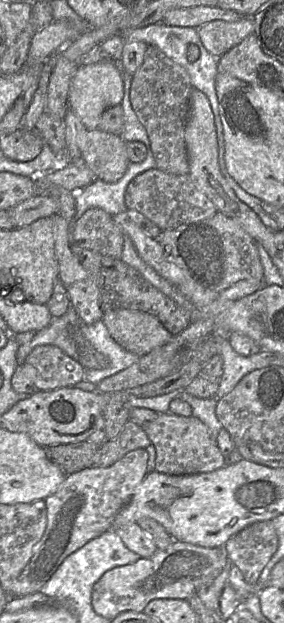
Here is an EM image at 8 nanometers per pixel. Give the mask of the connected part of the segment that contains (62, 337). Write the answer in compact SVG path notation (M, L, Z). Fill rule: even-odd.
M69 308L65 315L52 319L47 327L38 331L30 342L19 345L17 352L19 366L25 363L25 359L33 349L44 345L56 346L77 361L76 345L70 334L74 321L78 321L77 315L74 310Z

